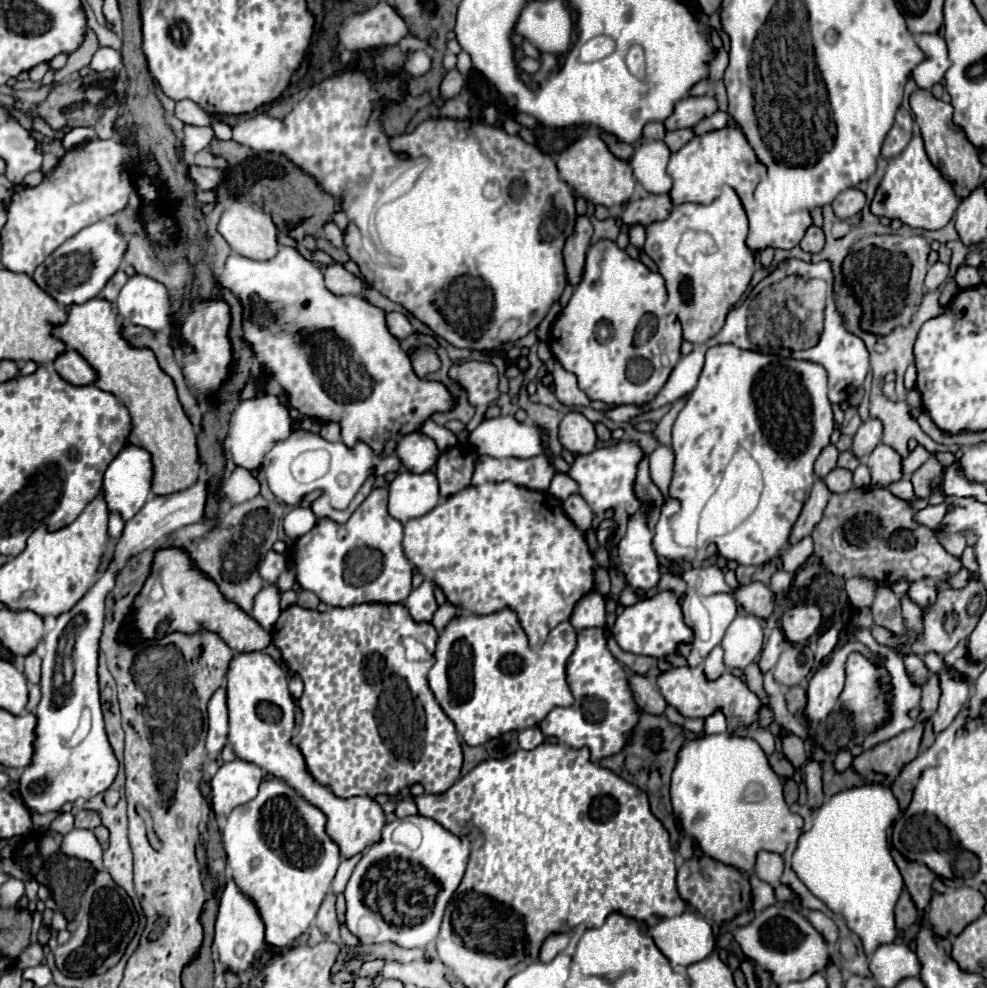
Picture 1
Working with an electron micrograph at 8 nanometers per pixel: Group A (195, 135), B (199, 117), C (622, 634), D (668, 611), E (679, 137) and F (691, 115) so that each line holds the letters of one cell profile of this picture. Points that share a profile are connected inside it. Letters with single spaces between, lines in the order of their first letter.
A
B
C D
E
F

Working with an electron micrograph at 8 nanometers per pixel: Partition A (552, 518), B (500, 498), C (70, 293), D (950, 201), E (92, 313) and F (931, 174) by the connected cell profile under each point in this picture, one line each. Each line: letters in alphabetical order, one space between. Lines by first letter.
A B
C
D F
E

